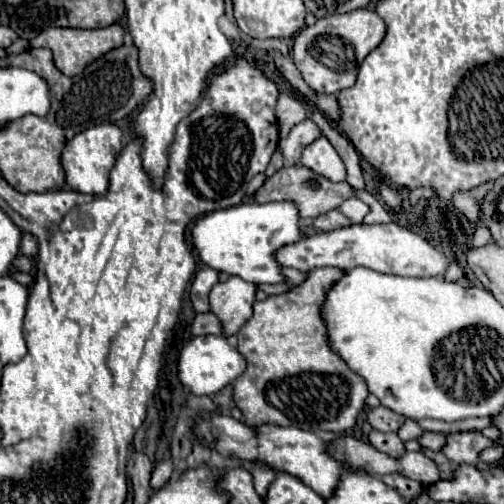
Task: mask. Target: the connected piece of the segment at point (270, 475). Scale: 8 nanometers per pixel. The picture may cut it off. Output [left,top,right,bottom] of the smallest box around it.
[252,463,276,497]

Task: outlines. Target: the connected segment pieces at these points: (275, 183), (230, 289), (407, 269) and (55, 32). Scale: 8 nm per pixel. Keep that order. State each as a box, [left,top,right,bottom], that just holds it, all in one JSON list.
[[254,165,352,219],[210,277,254,337],[274,225,448,277],[30,23,122,77]]

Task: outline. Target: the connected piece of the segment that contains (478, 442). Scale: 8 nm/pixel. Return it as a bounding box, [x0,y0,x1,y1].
[442,431,492,463]

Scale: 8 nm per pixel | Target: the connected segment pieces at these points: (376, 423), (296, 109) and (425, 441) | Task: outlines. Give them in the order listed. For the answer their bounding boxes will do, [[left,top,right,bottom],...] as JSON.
[[368,405,406,433],[276,93,308,137],[418,431,446,451]]

